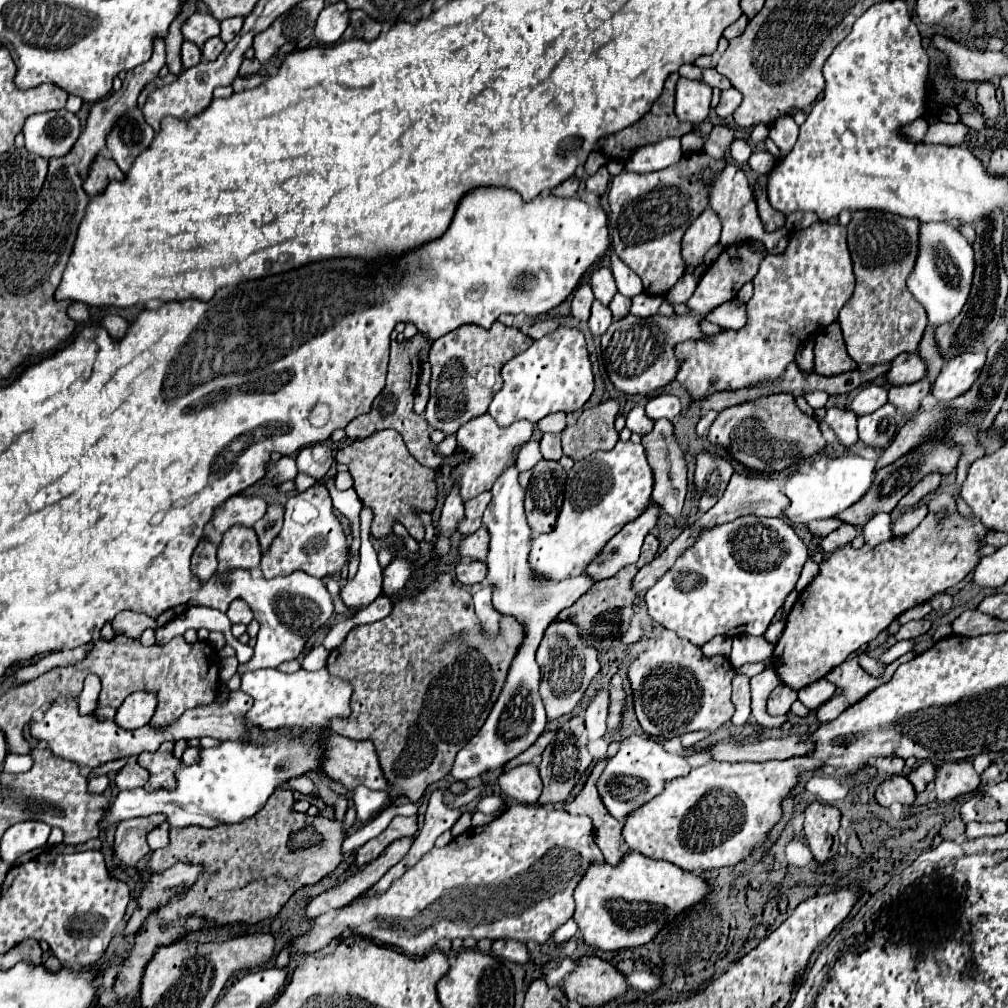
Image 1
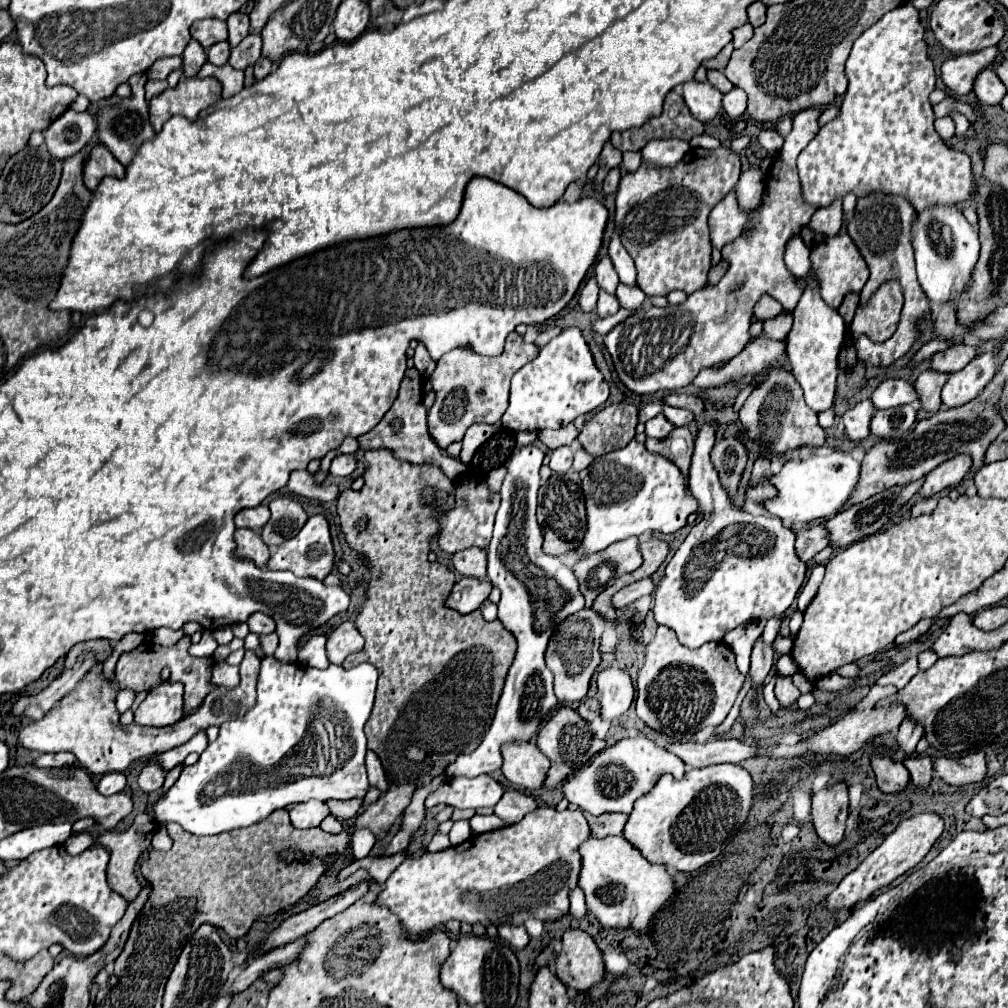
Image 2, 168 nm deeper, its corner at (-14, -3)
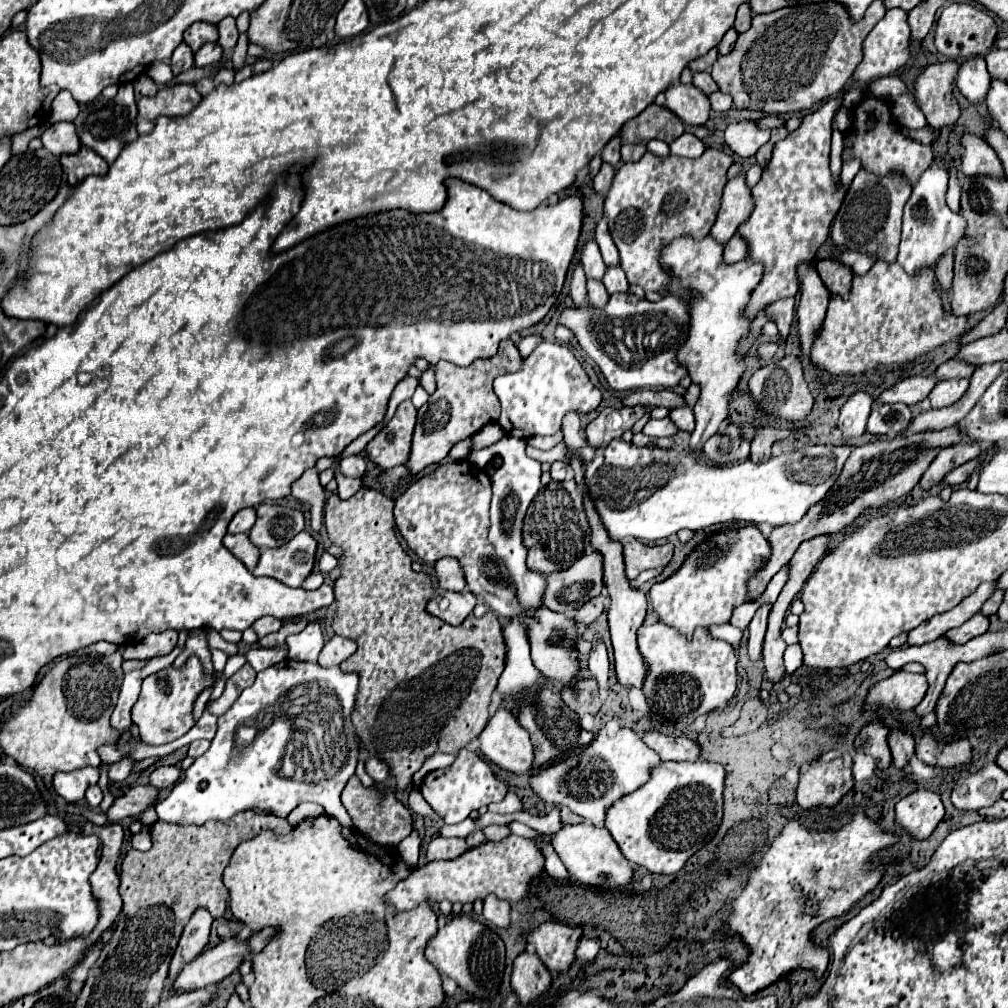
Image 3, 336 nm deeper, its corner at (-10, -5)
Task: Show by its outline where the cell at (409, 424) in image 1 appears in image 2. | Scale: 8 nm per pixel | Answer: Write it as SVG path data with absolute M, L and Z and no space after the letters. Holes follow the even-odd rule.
M416 368L406 370L406 376L402 380L402 386L400 386L400 392L398 392L396 402L392 404L390 412L380 420L380 424L376 428L372 428L368 434L360 436L360 448L362 450L386 448L386 450L392 450L392 454L398 460L404 460L404 462L412 462L412 464L426 464L426 462L428 464L436 464L436 466L442 468L442 472L450 480L456 480L456 478L464 476L468 468L460 460L450 458L430 438L428 424L426 424L426 408L422 404L422 386L424 386L424 376Z

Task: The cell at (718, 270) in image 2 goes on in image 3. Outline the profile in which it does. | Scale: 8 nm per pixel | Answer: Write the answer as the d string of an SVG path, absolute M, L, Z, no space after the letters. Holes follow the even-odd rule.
M732 236L724 246L724 264L736 264L744 258L744 254L746 254L746 246L740 242L740 238Z

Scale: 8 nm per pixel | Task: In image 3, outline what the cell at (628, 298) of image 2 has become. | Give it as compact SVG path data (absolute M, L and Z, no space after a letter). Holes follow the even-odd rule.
M608 268L604 274L604 286L608 290L608 294L616 294L616 292L630 292L630 284L626 280L626 274L622 268Z

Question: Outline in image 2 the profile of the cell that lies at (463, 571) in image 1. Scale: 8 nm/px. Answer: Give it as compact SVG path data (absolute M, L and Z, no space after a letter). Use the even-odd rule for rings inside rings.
M462 578L460 582L454 584L454 588L446 600L446 606L456 612L462 612L462 614L474 612L488 598L490 590L492 590L492 584L488 580L480 582L478 578Z

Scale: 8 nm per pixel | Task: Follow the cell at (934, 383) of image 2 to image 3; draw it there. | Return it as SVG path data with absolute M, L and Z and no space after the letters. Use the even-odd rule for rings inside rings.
M950 360L950 362L944 362L936 368L934 372L934 378L936 380L952 380L952 378L970 378L972 372L976 368L966 364L966 362L960 362L960 360Z

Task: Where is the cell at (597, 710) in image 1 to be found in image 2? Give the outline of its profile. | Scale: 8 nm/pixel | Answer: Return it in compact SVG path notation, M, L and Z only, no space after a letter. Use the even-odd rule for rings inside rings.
M610 666L598 672L598 698L602 706L602 718L616 720L624 714L634 698L634 688L628 672Z

